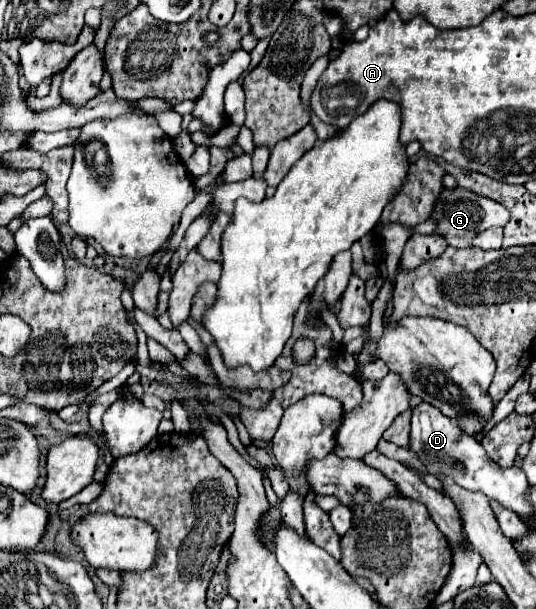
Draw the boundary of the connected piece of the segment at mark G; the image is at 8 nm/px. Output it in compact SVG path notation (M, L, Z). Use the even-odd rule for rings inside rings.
M446 188L436 204L432 218L438 220L438 234L444 236L450 246L468 248L468 246L472 246L472 238L476 234L484 232L490 226L504 226L508 222L510 214L502 204L498 204L490 198L484 198L484 196L474 194L470 190L464 190L464 188L456 188L456 190Z

